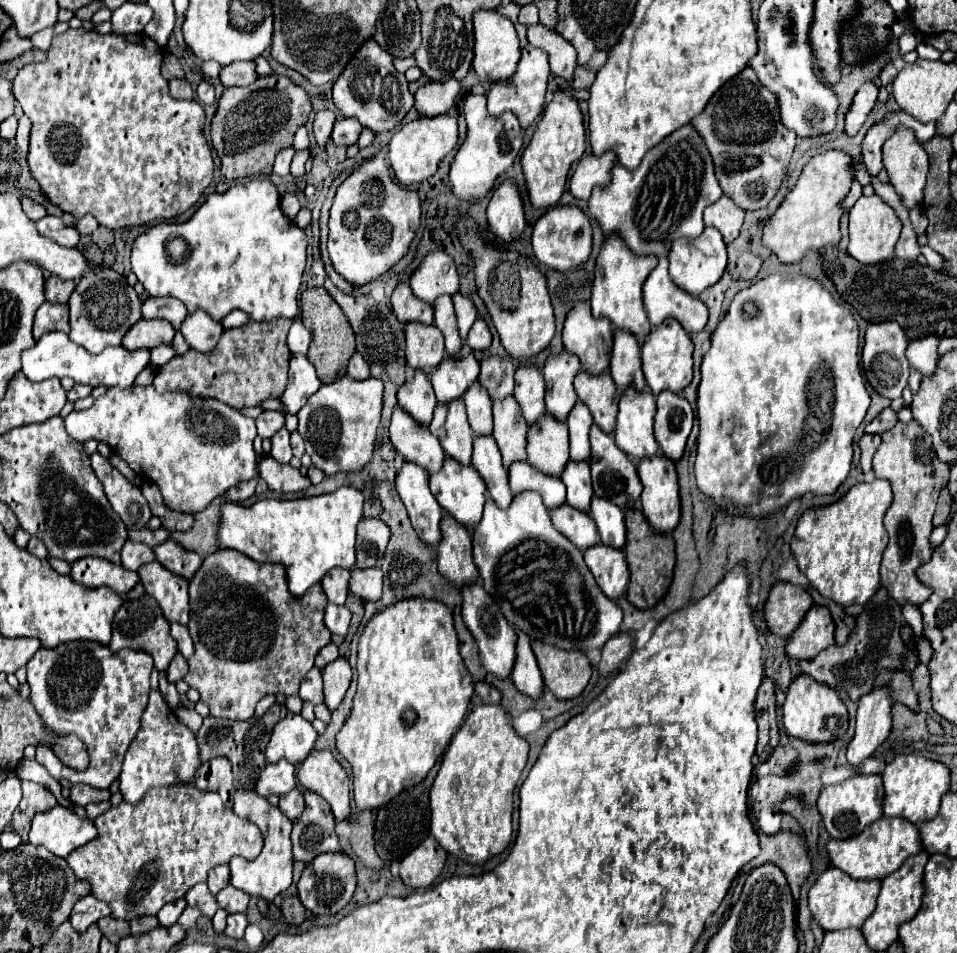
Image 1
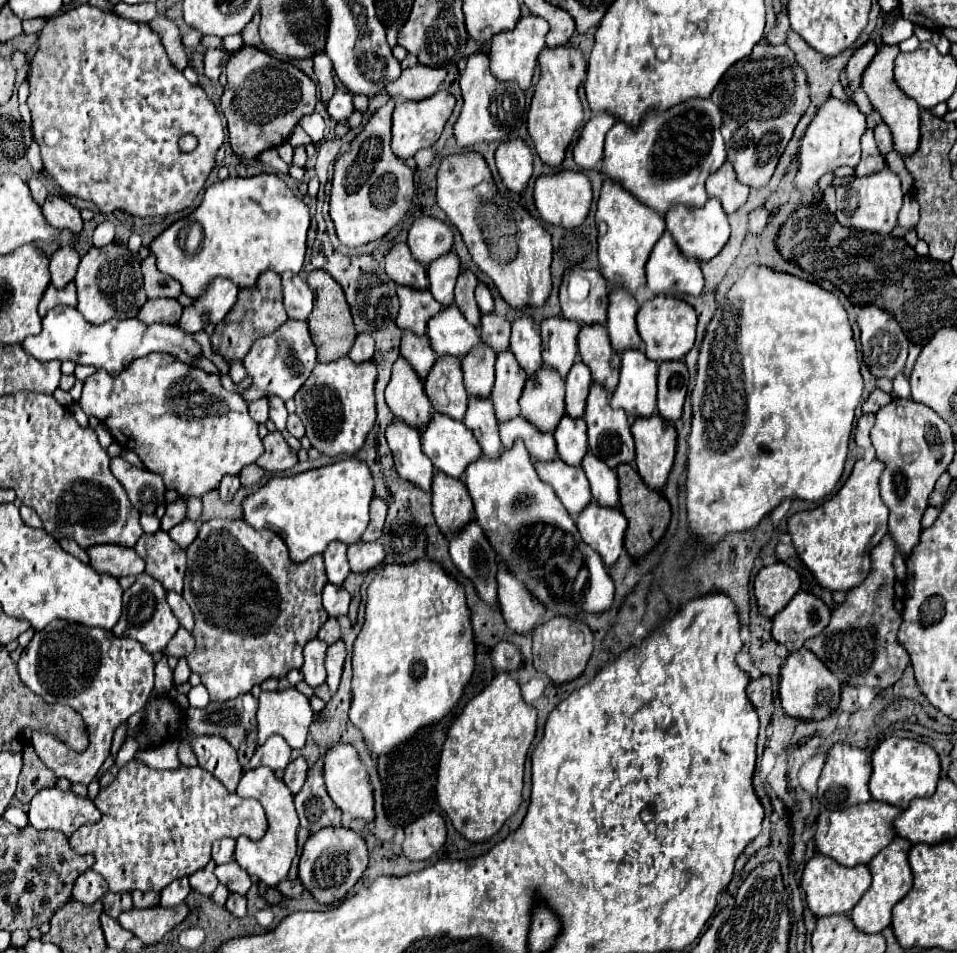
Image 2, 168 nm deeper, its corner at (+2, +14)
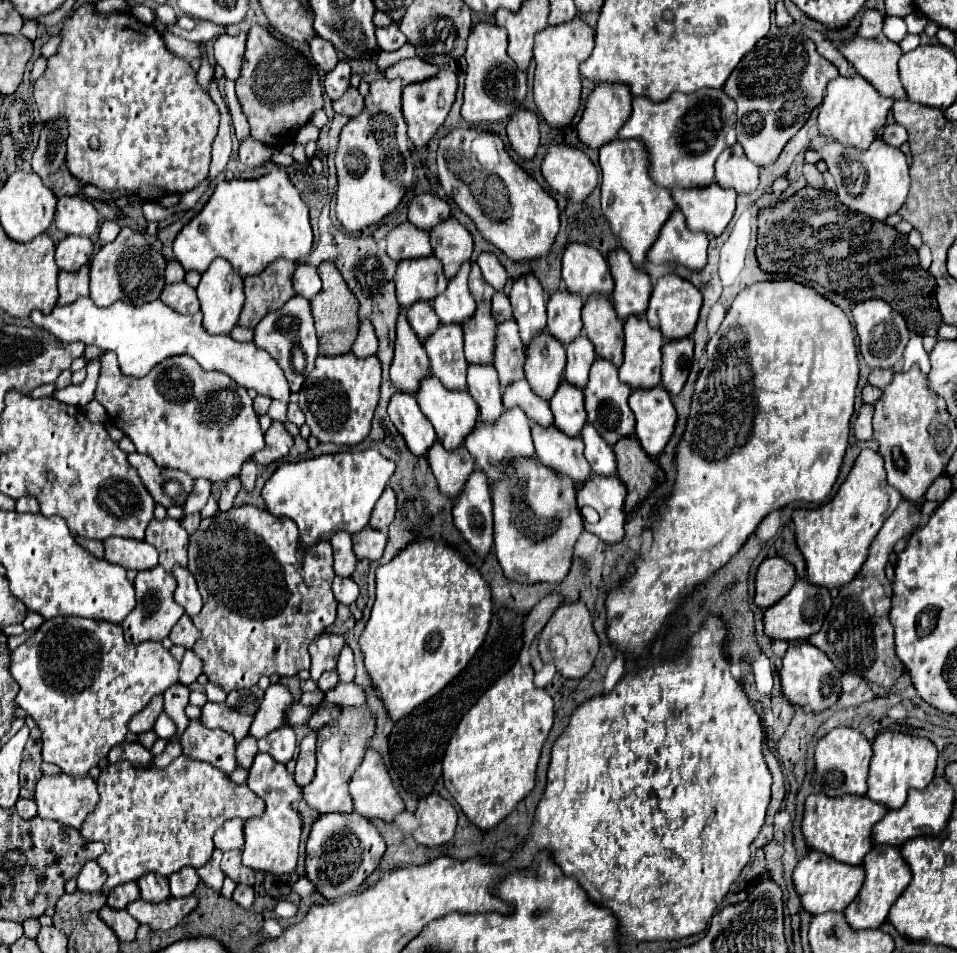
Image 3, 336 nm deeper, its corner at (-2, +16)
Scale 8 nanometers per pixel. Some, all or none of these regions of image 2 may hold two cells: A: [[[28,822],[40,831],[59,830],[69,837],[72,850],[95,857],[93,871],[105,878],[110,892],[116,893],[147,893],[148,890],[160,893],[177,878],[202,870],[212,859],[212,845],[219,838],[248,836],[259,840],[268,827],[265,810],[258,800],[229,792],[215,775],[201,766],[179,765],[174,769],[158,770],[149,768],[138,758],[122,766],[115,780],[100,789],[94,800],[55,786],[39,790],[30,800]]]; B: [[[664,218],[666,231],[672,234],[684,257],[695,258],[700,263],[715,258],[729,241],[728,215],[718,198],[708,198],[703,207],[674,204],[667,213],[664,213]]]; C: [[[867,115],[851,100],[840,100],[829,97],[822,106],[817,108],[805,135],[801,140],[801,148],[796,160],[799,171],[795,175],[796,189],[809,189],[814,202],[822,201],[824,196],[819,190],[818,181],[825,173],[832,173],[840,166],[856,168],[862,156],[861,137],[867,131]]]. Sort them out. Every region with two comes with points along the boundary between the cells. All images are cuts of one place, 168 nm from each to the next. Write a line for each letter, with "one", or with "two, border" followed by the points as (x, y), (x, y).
A: two, border (93, 800), (94, 805), (100, 811), (99, 819), (81, 825), (69, 837)
B: one
C: one

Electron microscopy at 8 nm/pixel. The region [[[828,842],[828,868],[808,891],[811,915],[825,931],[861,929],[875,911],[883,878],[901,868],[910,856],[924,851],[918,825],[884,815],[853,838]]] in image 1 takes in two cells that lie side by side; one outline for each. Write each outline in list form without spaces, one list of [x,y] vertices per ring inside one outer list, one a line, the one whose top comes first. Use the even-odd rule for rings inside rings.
[[[884,815],[853,838],[830,839],[828,842],[826,848],[829,864],[843,870],[851,878],[866,880],[883,881],[883,878],[901,868],[910,856],[924,851],[918,825],[912,824],[906,818]]]
[[[828,864],[827,870],[818,877],[808,891],[808,907],[814,921],[825,931],[861,929],[868,916],[875,911],[880,891],[881,880],[851,878],[843,870]]]

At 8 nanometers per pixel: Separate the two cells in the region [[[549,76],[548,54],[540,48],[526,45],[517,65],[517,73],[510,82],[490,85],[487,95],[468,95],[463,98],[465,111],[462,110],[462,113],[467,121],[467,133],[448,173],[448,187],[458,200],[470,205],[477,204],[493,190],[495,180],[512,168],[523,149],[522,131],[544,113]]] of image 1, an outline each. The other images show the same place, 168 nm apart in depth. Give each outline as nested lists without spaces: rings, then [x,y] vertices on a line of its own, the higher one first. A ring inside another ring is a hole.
[[[526,45],[522,50],[517,73],[508,83],[495,83],[490,85],[490,90],[486,95],[486,105],[489,114],[498,118],[505,112],[512,112],[517,118],[522,131],[531,126],[536,119],[544,113],[545,94],[547,92],[547,80],[550,76],[550,65],[548,54],[540,48]]]
[[[468,95],[463,98],[462,104],[464,102],[462,113],[467,121],[467,133],[450,164],[448,187],[458,200],[471,205],[485,198],[493,190],[495,180],[512,168],[524,143],[522,129],[512,112],[494,118],[487,110],[486,95]]]

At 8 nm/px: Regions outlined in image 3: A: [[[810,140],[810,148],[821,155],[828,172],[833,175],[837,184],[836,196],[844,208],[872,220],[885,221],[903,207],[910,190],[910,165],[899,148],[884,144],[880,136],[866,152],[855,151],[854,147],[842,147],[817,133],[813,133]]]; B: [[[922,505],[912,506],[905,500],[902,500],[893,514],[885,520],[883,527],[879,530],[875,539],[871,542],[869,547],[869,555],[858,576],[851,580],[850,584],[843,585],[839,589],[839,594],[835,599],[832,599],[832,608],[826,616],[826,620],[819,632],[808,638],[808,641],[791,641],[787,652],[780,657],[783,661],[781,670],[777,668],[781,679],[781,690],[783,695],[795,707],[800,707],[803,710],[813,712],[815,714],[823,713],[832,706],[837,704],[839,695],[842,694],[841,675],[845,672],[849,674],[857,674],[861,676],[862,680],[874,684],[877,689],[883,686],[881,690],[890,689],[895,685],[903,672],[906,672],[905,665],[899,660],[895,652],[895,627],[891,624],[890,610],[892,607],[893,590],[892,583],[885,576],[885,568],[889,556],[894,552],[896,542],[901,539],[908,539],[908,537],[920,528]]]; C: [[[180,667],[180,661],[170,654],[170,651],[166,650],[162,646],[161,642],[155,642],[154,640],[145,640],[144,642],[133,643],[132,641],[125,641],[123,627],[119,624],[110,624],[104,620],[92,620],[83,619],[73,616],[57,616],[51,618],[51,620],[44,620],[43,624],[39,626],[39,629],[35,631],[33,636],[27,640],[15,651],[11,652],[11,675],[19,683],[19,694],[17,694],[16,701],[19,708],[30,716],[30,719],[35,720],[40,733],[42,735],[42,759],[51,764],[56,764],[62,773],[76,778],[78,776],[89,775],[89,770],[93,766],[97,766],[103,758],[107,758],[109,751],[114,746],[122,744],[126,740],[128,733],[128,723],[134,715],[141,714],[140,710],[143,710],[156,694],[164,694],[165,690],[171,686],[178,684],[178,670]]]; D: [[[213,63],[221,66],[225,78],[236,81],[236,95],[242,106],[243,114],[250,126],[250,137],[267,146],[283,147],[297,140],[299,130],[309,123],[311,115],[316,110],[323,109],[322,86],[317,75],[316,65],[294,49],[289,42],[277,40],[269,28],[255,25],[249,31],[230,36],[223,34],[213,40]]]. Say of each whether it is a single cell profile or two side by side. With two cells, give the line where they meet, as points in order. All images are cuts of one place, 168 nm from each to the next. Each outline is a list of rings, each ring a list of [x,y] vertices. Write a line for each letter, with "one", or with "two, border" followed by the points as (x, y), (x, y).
A: one
B: two, border (807, 641), (815, 645), (841, 674)
C: one
D: two, border (247, 32), (245, 34), (245, 47), (236, 80)

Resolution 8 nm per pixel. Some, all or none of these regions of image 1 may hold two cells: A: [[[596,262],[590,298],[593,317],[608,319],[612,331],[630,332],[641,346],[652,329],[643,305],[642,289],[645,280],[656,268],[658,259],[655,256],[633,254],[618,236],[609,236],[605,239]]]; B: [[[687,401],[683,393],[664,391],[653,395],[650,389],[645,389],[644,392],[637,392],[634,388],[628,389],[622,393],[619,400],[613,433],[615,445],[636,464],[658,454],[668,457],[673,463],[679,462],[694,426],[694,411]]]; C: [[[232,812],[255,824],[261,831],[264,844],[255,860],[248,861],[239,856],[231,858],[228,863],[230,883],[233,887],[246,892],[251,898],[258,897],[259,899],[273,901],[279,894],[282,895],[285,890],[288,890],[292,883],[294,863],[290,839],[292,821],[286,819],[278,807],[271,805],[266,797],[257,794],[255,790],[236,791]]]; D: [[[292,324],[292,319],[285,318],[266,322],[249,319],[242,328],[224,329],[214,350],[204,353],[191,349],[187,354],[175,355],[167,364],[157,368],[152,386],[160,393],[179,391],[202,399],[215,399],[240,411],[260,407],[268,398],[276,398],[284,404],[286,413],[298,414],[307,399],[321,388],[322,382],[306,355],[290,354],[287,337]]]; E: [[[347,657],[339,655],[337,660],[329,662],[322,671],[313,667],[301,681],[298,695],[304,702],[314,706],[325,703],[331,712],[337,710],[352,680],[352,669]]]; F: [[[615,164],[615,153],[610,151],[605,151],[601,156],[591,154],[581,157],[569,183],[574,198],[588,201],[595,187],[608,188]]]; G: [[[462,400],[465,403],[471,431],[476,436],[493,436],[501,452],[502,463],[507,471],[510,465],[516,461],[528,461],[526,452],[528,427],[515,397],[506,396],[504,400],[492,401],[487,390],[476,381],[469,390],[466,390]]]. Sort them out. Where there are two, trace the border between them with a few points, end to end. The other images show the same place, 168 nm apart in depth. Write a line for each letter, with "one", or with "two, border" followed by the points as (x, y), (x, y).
A: one
B: two, border (656, 395), (653, 434), (660, 453)
C: one
D: two, border (291, 354), (287, 368), (287, 380), (280, 399)
E: two, border (322, 671), (321, 681), (324, 702)
F: one
G: two, border (493, 401), (491, 407), (492, 435)

